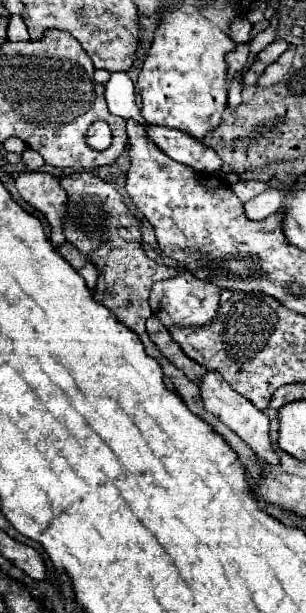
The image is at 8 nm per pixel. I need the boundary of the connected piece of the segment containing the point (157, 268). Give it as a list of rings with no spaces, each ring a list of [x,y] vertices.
[[[76,172],[76,174],[60,178],[60,186],[68,194],[68,208],[66,208],[66,216],[64,216],[64,236],[66,236],[66,242],[76,246],[98,270],[98,282],[96,282],[96,288],[94,288],[94,300],[100,302],[102,306],[106,306],[124,326],[128,326],[132,332],[136,332],[140,336],[146,352],[154,360],[158,360],[158,364],[162,366],[164,378],[172,380],[176,392],[182,396],[182,400],[186,402],[190,412],[200,416],[220,436],[224,436],[224,440],[238,454],[240,462],[246,466],[246,470],[252,474],[252,478],[258,478],[260,466],[258,466],[256,454],[236,434],[232,434],[228,430],[228,426],[224,426],[220,420],[216,420],[212,414],[208,414],[204,410],[198,386],[192,380],[188,380],[182,370],[178,370],[172,362],[168,362],[164,358],[164,354],[156,348],[156,344],[146,334],[144,324],[152,316],[152,310],[148,306],[150,288],[152,288],[152,284],[156,284],[160,280],[174,278],[178,274],[178,270],[176,268],[168,268],[164,264],[156,264],[154,260],[150,260],[146,256],[146,252],[142,248],[142,240],[140,240],[142,238],[140,236],[140,222],[126,208],[126,204],[122,202],[122,196],[116,192],[116,188],[110,182],[98,178],[96,174]]]

